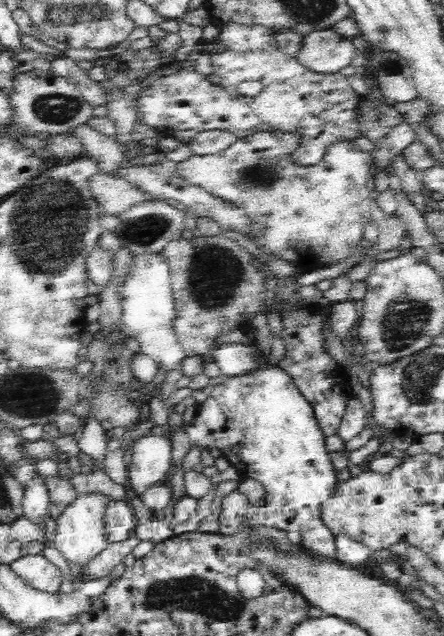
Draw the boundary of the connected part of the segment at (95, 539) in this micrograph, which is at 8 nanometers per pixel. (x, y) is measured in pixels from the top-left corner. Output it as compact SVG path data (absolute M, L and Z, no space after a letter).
M78 492L75 500L66 507L57 520L56 548L74 569L86 566L94 557L105 551L109 545L106 536L106 510L110 496L102 493Z

